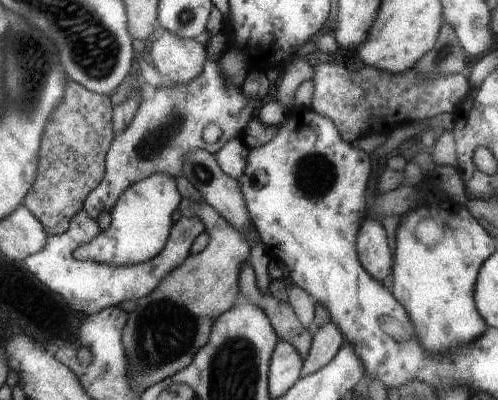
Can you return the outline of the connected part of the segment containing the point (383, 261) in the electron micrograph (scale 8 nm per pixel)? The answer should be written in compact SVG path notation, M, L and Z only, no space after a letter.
M367 219L357 236L357 256L361 266L382 282L393 270L392 254L388 247L388 234L383 222Z

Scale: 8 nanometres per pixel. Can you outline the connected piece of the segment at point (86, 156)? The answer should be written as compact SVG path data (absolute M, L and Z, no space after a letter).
M72 81L65 102L52 116L43 141L39 178L24 203L45 225L50 236L69 232L74 218L85 208L93 192L103 184L109 153L118 136L115 108L112 97L93 92Z

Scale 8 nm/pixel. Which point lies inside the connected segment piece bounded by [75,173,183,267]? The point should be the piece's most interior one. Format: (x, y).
(141, 222)

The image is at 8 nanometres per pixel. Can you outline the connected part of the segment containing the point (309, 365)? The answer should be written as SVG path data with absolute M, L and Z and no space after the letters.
M332 318L329 322L322 324L313 334L313 345L308 357L305 358L301 377L312 375L320 368L326 367L330 360L337 356L345 342L344 334Z

